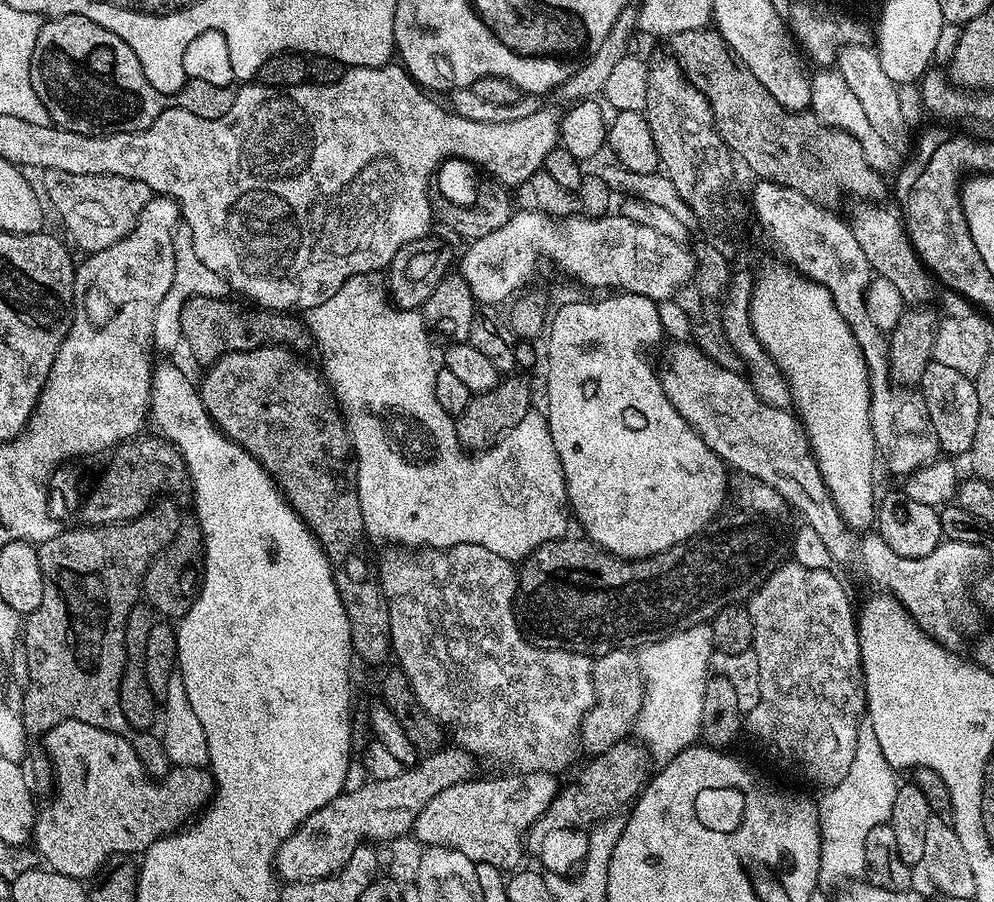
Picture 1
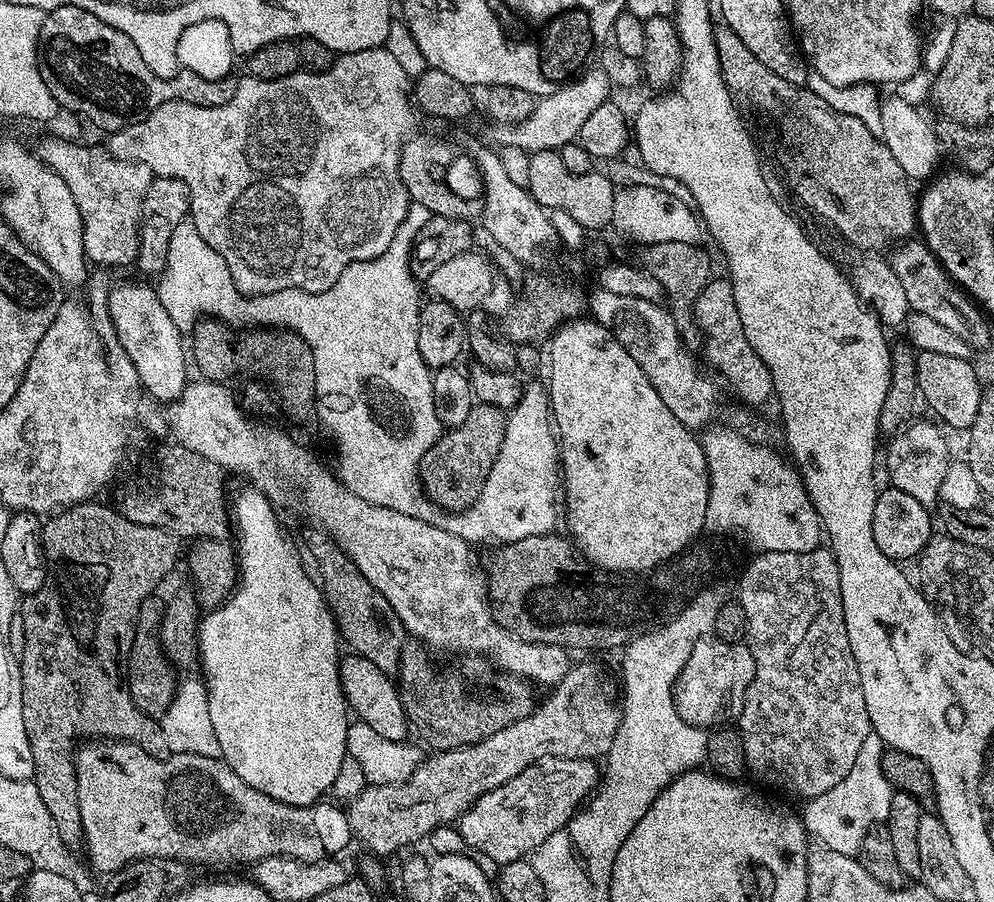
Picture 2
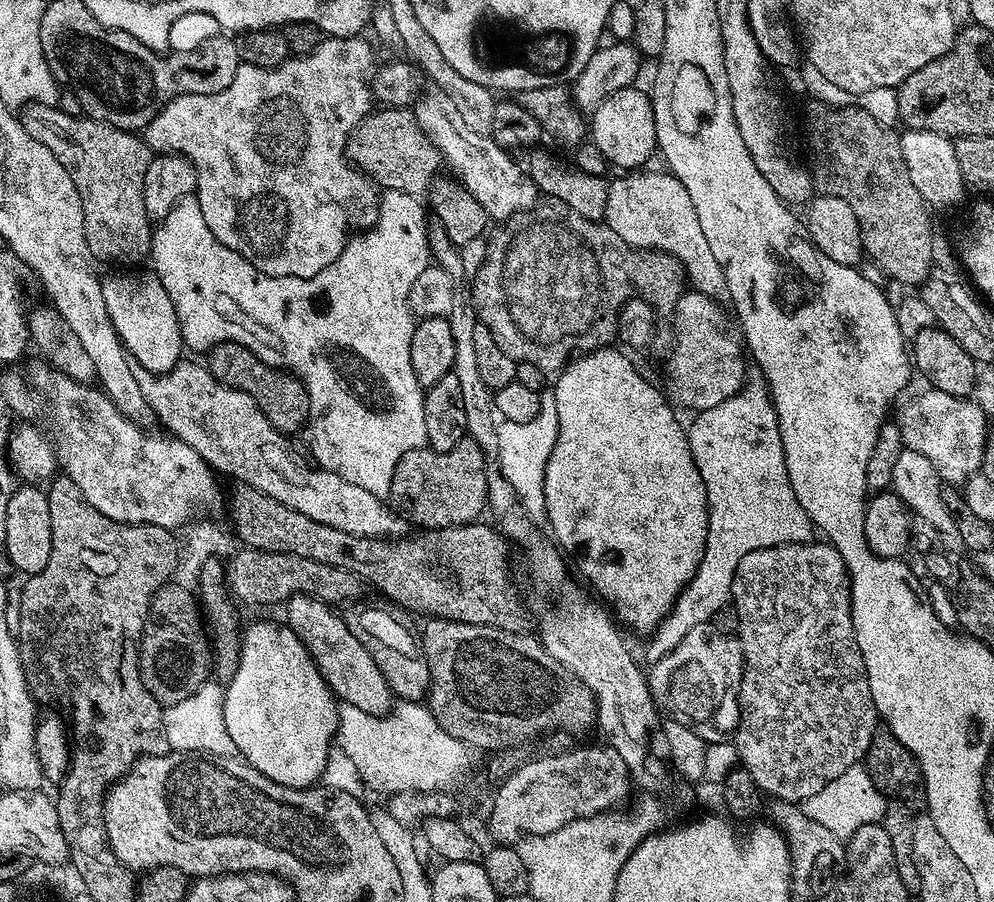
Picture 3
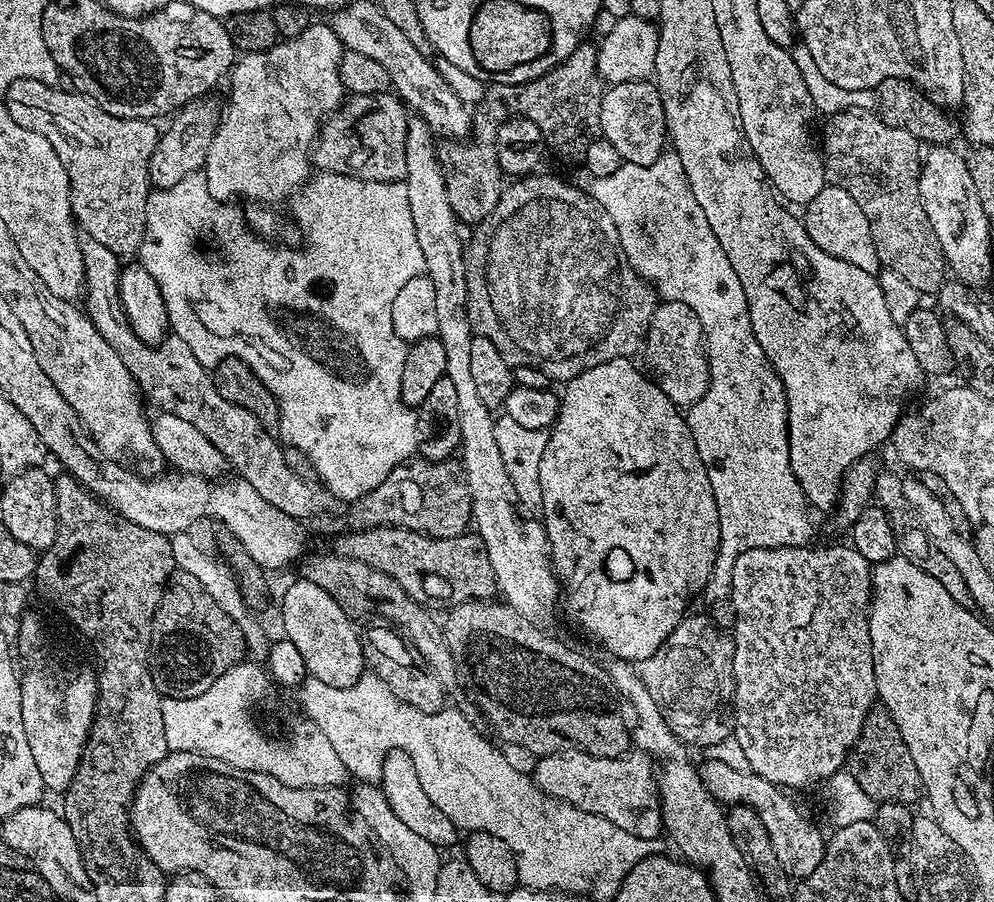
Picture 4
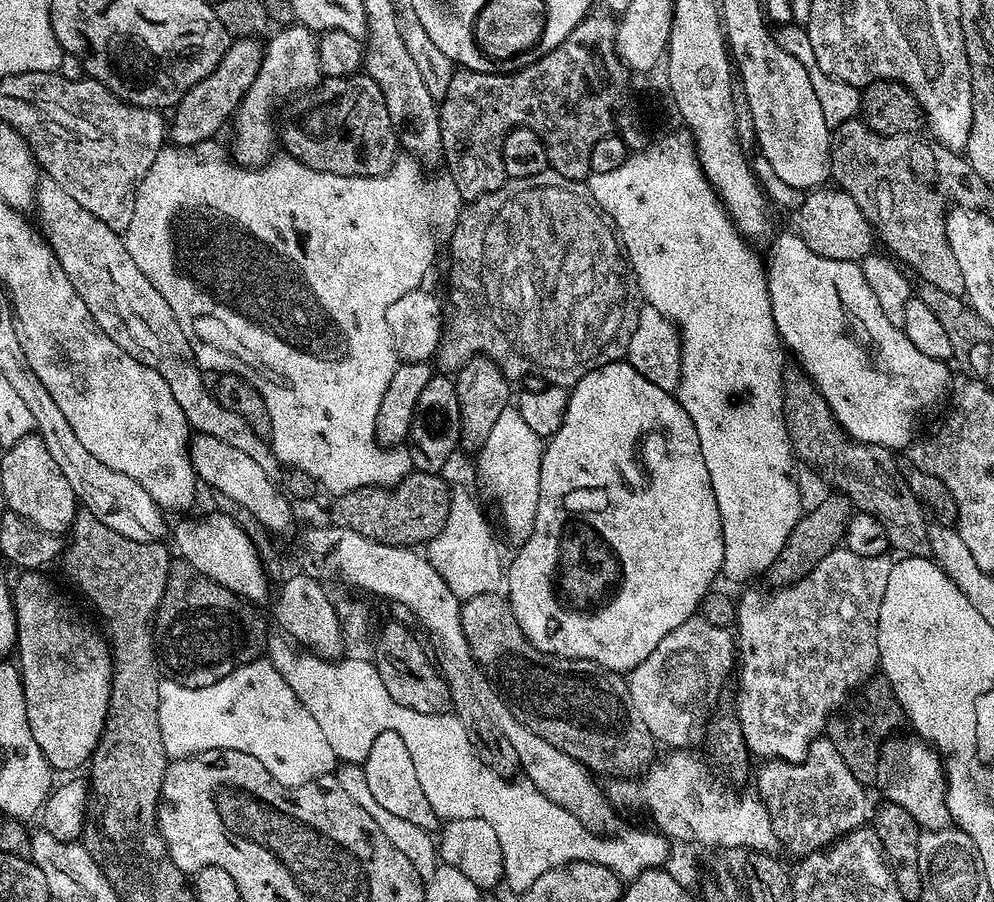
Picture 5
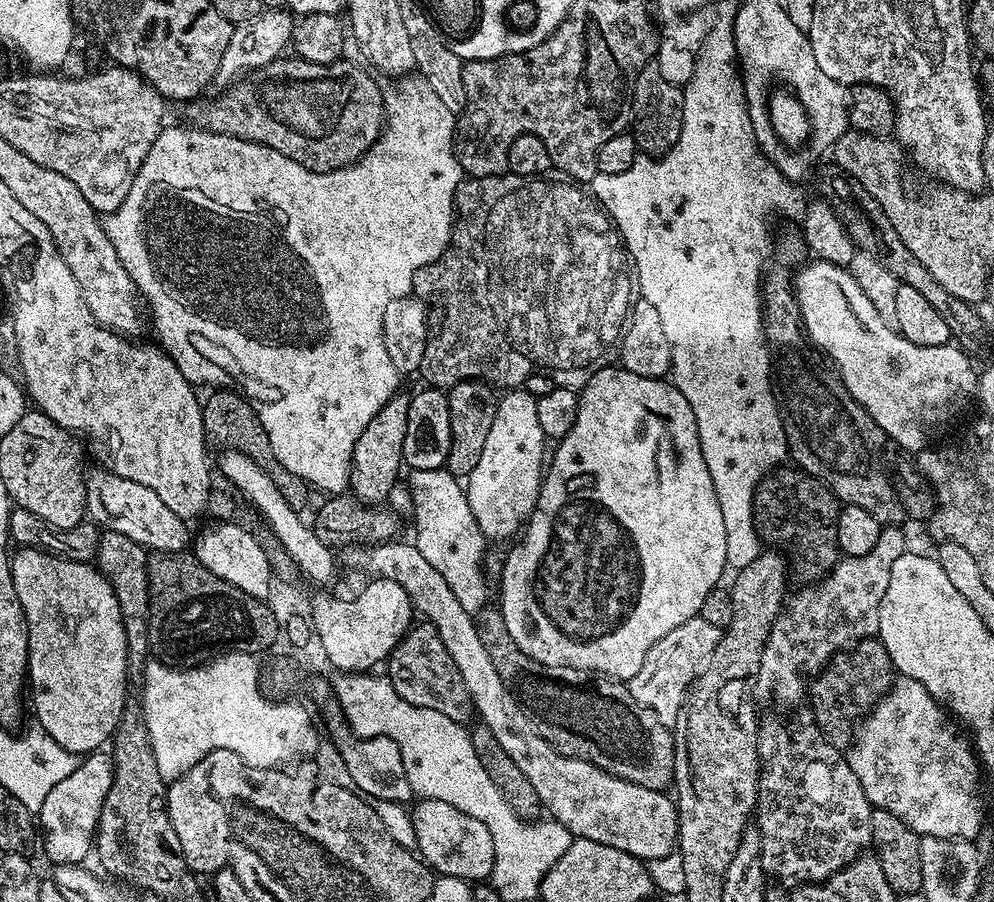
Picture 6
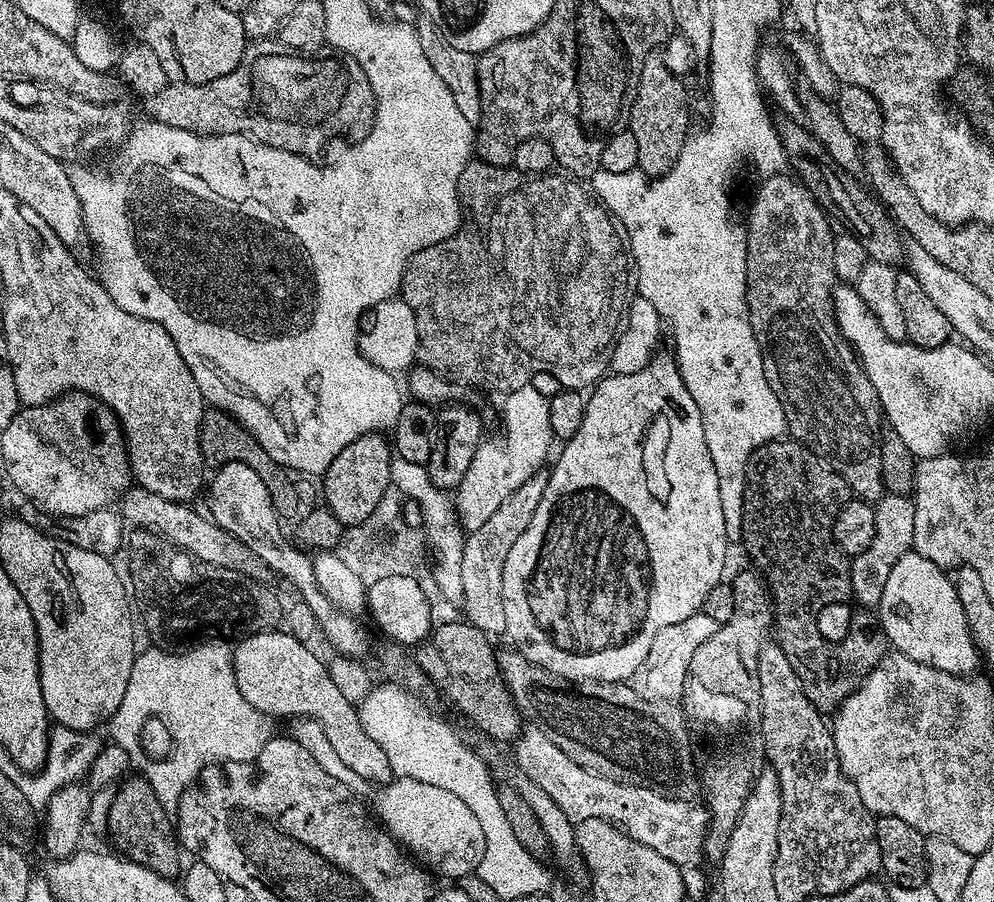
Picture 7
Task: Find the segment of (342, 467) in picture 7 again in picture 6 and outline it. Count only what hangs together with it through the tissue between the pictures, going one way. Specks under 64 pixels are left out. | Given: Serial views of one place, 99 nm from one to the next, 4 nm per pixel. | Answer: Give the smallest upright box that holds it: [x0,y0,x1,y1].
[348,395,410,506]

